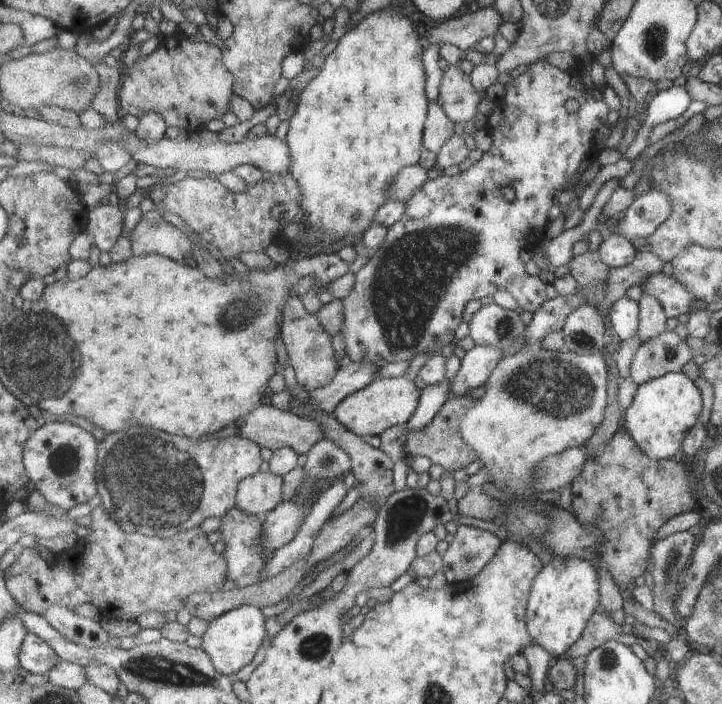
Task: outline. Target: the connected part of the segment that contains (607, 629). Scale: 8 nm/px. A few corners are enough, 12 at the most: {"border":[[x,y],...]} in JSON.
{"border":[[608,612],[588,619],[580,640],[566,658],[587,656],[605,642],[616,640],[621,625]]}

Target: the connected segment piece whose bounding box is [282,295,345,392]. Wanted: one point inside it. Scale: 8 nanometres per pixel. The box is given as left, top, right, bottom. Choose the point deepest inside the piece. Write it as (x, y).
(311, 349)

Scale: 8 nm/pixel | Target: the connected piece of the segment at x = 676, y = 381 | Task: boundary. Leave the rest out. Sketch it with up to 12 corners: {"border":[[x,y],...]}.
{"border":[[684,373],[638,386],[622,427],[651,459],[680,457],[702,395]]}

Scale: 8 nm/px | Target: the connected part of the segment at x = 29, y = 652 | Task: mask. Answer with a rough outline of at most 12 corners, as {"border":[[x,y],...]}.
{"border":[[30,632],[20,658],[34,674],[50,674],[62,662],[45,638]]}

